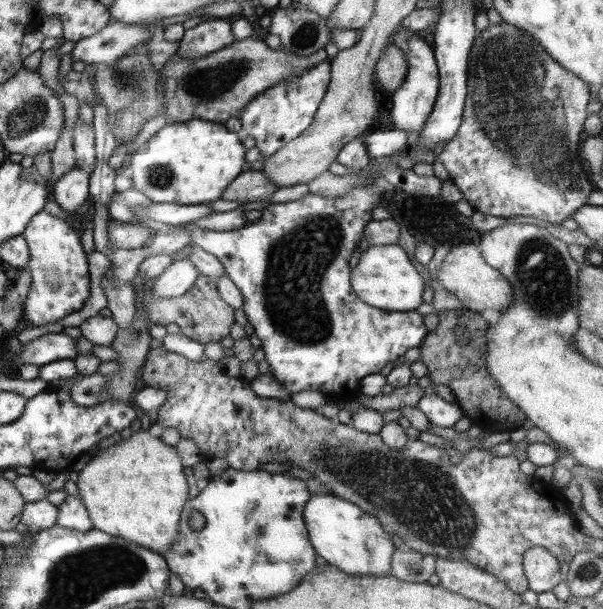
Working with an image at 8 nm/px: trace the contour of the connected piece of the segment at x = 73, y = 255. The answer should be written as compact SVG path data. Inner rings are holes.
M44 210L32 217L23 236L27 238L27 244L31 248L31 263L27 267L31 275L31 288L24 304L24 319L32 321L34 327L44 326L82 309L90 295L90 277L80 233L68 221Z

